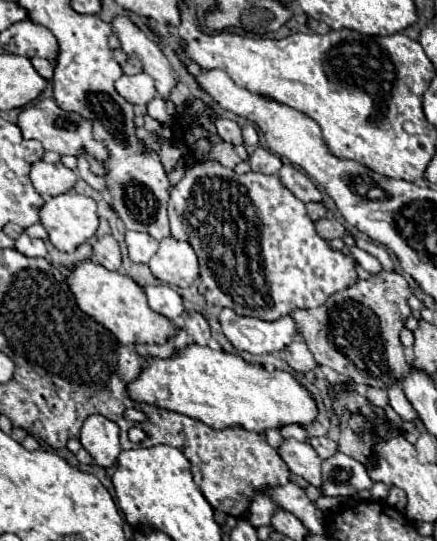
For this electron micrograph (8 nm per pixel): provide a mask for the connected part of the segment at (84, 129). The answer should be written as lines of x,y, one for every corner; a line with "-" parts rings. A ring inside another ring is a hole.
40,99
40,101
34,101
32,105
24,107
20,111
20,115
18,115
18,123
16,125
20,127
24,139
40,141
46,151
56,151
58,155
80,155
82,151
86,151
98,161
106,159
106,149
102,147
102,143
98,143
92,137
90,123
86,123
86,119
82,119
78,113
62,111
54,103
54,99

